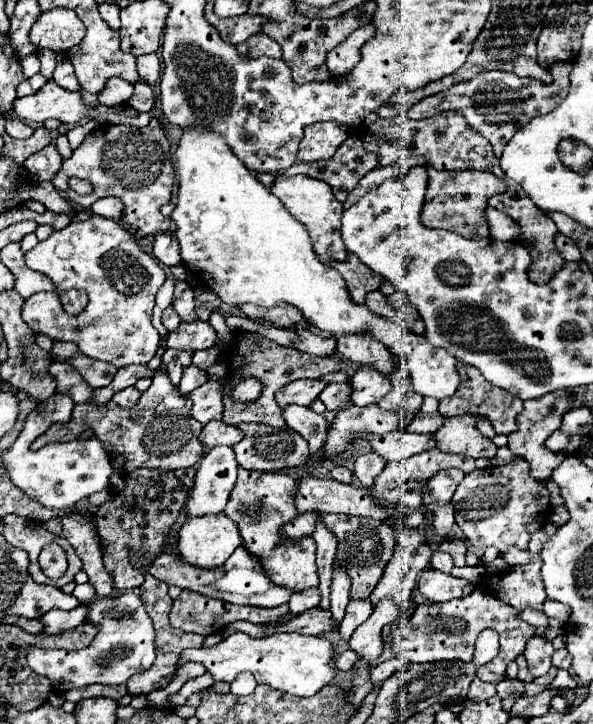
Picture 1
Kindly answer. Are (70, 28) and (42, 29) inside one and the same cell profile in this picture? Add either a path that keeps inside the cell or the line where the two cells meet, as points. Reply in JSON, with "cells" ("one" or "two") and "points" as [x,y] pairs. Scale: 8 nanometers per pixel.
{"cells":"one","points":[[58,23]]}

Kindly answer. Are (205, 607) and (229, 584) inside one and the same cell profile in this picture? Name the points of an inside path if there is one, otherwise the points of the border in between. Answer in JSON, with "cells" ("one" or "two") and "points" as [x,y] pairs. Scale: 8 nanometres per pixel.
{"cells":"two","points":[[183,590],[190,589],[190,591],[195,591],[206,597],[216,598],[223,602],[241,606],[274,608],[288,604]]}

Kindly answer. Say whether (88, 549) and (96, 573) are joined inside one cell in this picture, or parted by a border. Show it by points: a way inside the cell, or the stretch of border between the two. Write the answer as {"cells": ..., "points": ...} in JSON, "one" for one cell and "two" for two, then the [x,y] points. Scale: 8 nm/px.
{"cells":"one","points":[[95,560]]}

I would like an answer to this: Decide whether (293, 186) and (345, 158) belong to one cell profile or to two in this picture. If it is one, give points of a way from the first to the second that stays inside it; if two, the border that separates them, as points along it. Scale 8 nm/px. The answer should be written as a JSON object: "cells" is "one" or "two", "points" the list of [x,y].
{"cells":"two","points":[[281,173],[288,177],[307,175],[312,179],[324,181],[324,183],[330,185],[334,197],[343,204]]}

